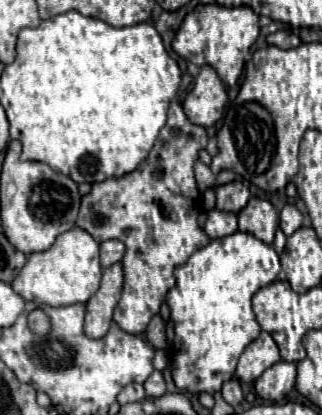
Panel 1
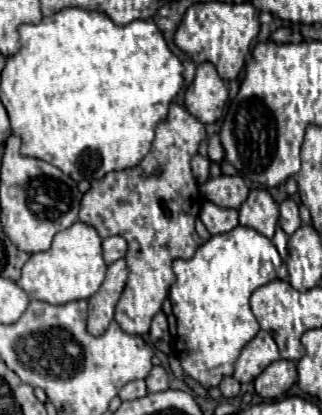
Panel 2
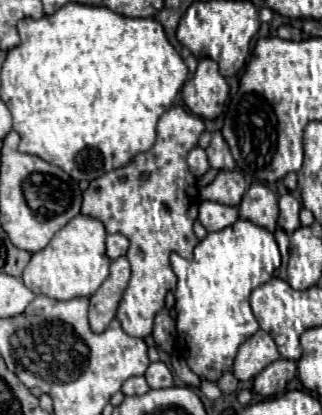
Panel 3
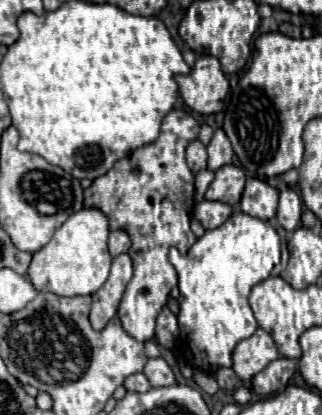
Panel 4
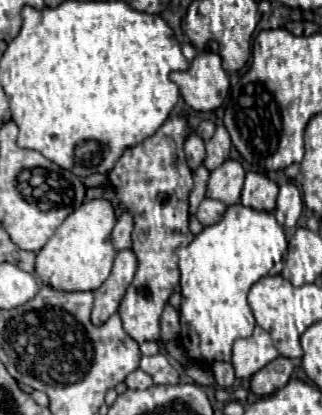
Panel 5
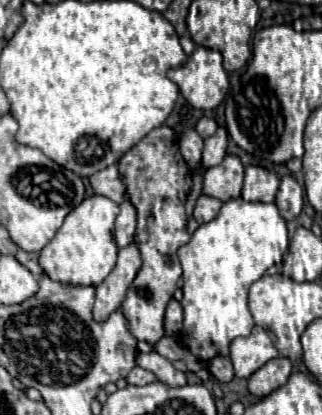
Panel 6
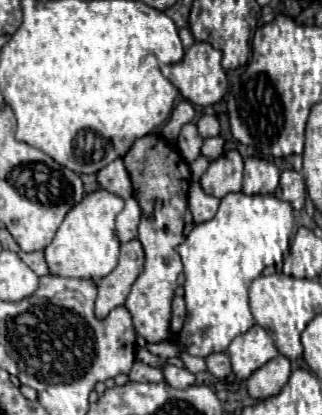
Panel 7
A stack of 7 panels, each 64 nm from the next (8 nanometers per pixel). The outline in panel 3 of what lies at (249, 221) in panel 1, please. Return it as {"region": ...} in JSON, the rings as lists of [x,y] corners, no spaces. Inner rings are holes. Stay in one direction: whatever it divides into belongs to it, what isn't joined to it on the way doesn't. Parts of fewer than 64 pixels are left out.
{"region":[[[252,184],[246,190],[238,210],[240,210],[240,218],[252,220],[274,232],[278,218],[278,196],[264,184]]]}

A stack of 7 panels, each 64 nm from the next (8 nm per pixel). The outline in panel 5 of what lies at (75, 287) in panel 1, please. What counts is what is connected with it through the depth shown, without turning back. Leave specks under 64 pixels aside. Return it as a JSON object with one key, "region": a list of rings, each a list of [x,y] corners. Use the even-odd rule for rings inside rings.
{"region":[[[86,200],[76,212],[72,212],[64,224],[56,230],[52,240],[36,254],[36,274],[44,284],[52,284],[52,288],[60,288],[66,292],[72,290],[96,290],[108,278],[114,262],[114,246],[110,240],[110,232],[116,224],[114,206],[110,200]]]}

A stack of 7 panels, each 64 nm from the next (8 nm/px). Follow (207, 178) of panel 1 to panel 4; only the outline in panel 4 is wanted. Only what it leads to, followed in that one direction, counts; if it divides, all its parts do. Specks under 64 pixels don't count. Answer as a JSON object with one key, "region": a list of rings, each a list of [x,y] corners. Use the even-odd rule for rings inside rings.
{"region":[[[192,140],[186,148],[186,160],[188,160],[188,166],[192,168],[192,172],[196,174],[198,170],[204,170],[206,168],[206,146],[200,142],[200,140]]]}

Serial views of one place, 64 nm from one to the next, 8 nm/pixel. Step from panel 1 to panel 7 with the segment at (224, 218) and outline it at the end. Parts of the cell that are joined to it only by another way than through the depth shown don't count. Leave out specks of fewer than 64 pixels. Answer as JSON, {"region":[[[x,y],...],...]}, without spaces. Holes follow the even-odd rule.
{"region":[[[198,182],[190,184],[190,190],[188,190],[188,208],[190,208],[196,224],[210,220],[216,214],[218,204],[220,204],[220,200],[214,198],[214,196],[210,196],[210,194],[206,194],[200,188]]]}

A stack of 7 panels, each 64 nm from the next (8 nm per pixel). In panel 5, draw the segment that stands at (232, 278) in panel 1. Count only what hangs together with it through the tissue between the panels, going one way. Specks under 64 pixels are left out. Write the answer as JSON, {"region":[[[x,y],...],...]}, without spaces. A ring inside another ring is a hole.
{"region":[[[232,204],[222,214],[220,222],[206,226],[186,248],[176,250],[182,274],[180,344],[190,358],[202,364],[216,360],[230,362],[234,340],[248,338],[256,326],[246,302],[248,290],[268,274],[275,262],[282,260],[287,248],[284,228],[276,222],[274,212]]]}

